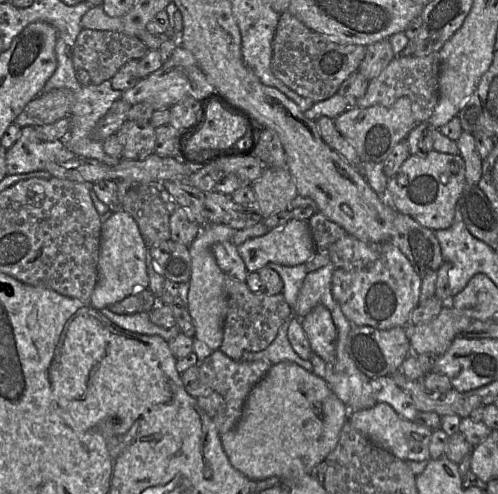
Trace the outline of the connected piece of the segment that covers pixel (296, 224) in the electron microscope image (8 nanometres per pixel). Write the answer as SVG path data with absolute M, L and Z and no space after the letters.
M296 219L289 220L263 236L246 240L242 245L237 246L237 250L249 273L258 272L267 267L269 262L291 267L305 264L316 252L308 221Z

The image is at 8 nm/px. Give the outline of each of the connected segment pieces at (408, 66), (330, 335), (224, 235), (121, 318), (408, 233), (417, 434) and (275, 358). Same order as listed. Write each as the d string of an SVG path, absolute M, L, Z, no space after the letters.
M438 52L425 56L397 55L379 76L369 81L365 95L356 101L355 107L391 106L398 98L406 96L411 101L416 124L428 122L439 101L439 74L440 58Z
M318 305L300 321L312 351L326 363L334 363L337 330L330 311L324 305Z
M208 224L202 227L197 238L189 246L191 256L191 277L188 292L188 311L195 325L195 338L212 350L219 350L223 340L224 322L227 313L225 273L218 266L212 248L214 244L231 241L236 229L222 224Z
M107 307L101 310L101 313L113 324L123 330L144 335L158 335L167 342L172 341L181 332L178 326L165 329L154 324L150 320L150 313L148 312L116 314Z
M400 212L396 214L390 241L407 257L421 278L438 271L444 262L434 231L409 215Z
M377 402L372 408L350 412L348 422L373 443L388 450L401 460L423 461L430 459L429 443L433 429L403 418L386 403Z
M288 318L279 328L274 341L260 352L245 352L242 355L242 361L264 360L270 363L278 364L290 361L298 364L308 372L313 372L313 365L309 360L302 359L292 348L288 339L288 329L291 318Z

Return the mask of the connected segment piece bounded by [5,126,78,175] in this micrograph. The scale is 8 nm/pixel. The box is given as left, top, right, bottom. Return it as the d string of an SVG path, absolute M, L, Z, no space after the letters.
M35 127L21 128L19 139L6 150L6 172L7 175L25 174L37 171L45 171L49 163L65 163L78 158L69 151L61 141L44 142L36 136Z

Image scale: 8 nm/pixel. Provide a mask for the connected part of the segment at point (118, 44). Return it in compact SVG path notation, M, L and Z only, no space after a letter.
M83 29L76 39L72 60L74 70L83 69L88 72L91 84L99 85L110 79L130 60L140 60L148 52L147 46L135 36L128 36L115 31Z

